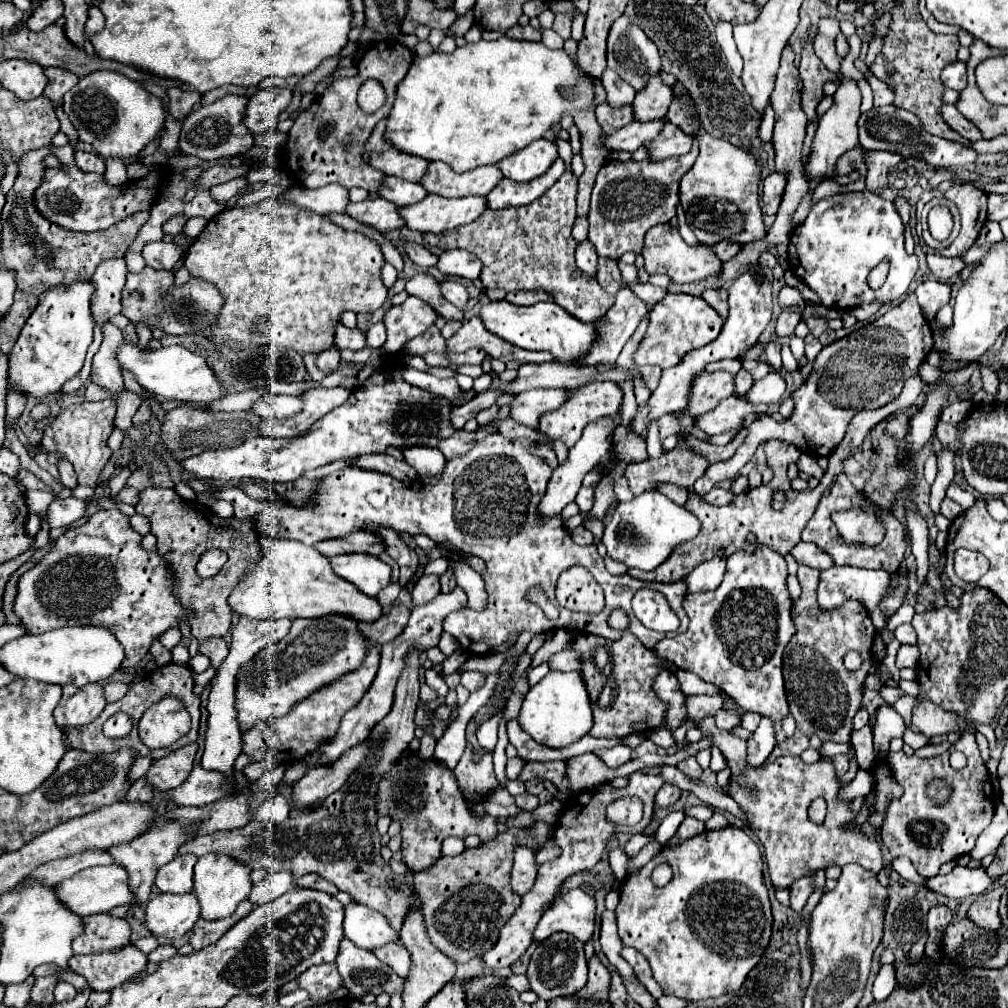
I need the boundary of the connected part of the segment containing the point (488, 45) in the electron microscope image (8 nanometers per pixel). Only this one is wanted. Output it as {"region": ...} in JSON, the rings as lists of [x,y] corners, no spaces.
{"region":[[[479,40],[465,44],[451,54],[433,52],[425,58],[415,58],[405,80],[397,88],[397,98],[387,122],[387,138],[403,152],[421,156],[425,160],[443,160],[455,172],[469,172],[477,166],[497,164],[509,154],[523,150],[533,140],[561,122],[561,116],[577,110],[591,110],[595,104],[593,76],[585,74],[581,66],[561,48],[551,50],[543,42],[511,40]]]}

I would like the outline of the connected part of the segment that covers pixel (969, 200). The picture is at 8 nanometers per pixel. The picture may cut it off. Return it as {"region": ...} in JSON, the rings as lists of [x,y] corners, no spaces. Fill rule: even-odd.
{"region":[[[955,182],[955,186],[947,192],[925,192],[919,198],[916,207],[917,222],[915,230],[920,240],[922,240],[922,227],[919,222],[921,211],[933,196],[943,196],[947,200],[953,200],[957,204],[959,212],[961,212],[961,232],[959,232],[957,240],[943,250],[933,250],[933,254],[961,256],[963,252],[967,252],[975,244],[981,228],[987,222],[987,196],[985,196],[985,192],[981,192],[971,182]]]}

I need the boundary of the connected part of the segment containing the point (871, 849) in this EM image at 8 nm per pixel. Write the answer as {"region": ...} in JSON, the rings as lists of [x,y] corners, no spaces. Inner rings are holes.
{"region":[[[707,718],[705,724],[701,724],[701,730],[705,736],[713,736],[713,744],[717,744],[727,758],[731,770],[729,794],[749,814],[751,830],[755,830],[759,842],[765,848],[769,876],[775,888],[791,886],[791,882],[805,874],[813,874],[815,870],[845,866],[849,862],[861,864],[871,872],[879,872],[883,868],[883,854],[879,844],[863,838],[859,828],[853,832],[841,830],[841,826],[851,822],[855,814],[851,812],[849,802],[841,802],[837,798],[841,784],[831,762],[819,760],[817,764],[805,764],[797,756],[781,756],[779,760],[761,766],[761,770],[755,770],[745,762],[745,740],[731,736],[727,730],[719,730],[713,718]],[[819,796],[827,800],[827,820],[821,826],[815,826],[807,816],[807,808]]]}

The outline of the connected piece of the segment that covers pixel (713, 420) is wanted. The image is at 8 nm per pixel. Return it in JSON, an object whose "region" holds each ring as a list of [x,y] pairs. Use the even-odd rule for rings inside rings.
{"region":[[[731,396],[731,398],[725,398],[715,410],[707,412],[705,416],[695,418],[695,424],[697,424],[697,428],[707,432],[709,436],[723,434],[723,432],[729,432],[729,430],[737,432],[747,414],[751,412],[766,414],[767,409],[768,407],[765,404],[749,404],[749,402],[743,402],[735,396]]]}

